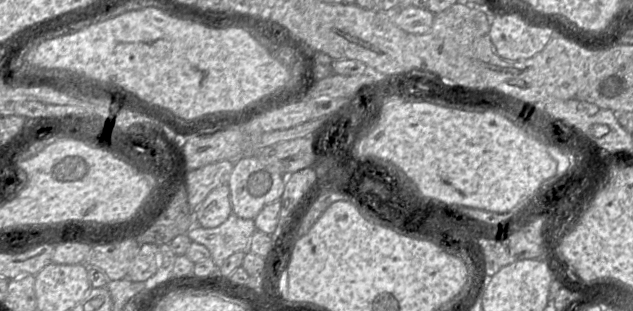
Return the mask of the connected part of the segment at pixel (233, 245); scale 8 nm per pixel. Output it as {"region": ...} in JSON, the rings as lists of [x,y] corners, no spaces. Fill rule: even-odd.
{"region":[[[232,212],[221,225],[214,228],[195,225],[187,235],[192,242],[208,248],[219,271],[223,262],[232,254],[249,252],[249,241],[255,231],[254,219],[244,219]]]}

